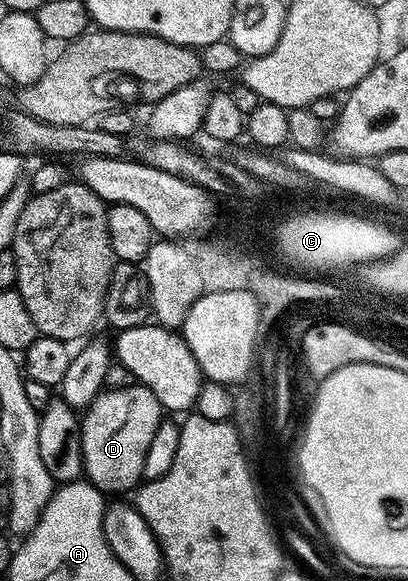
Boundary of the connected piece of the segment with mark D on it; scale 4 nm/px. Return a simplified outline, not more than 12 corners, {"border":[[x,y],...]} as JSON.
{"border":[[105,389],[80,418],[84,478],[139,487],[162,407]]}

